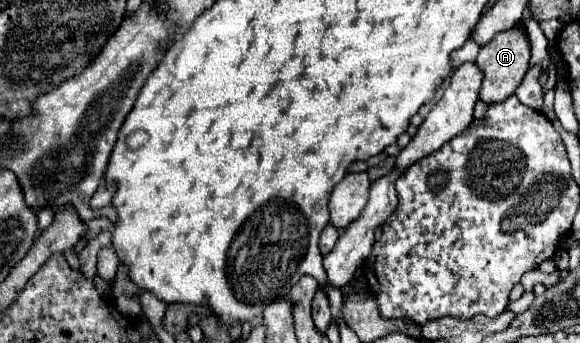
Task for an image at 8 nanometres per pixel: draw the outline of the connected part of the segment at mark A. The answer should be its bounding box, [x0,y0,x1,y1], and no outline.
[476,27,530,105]

